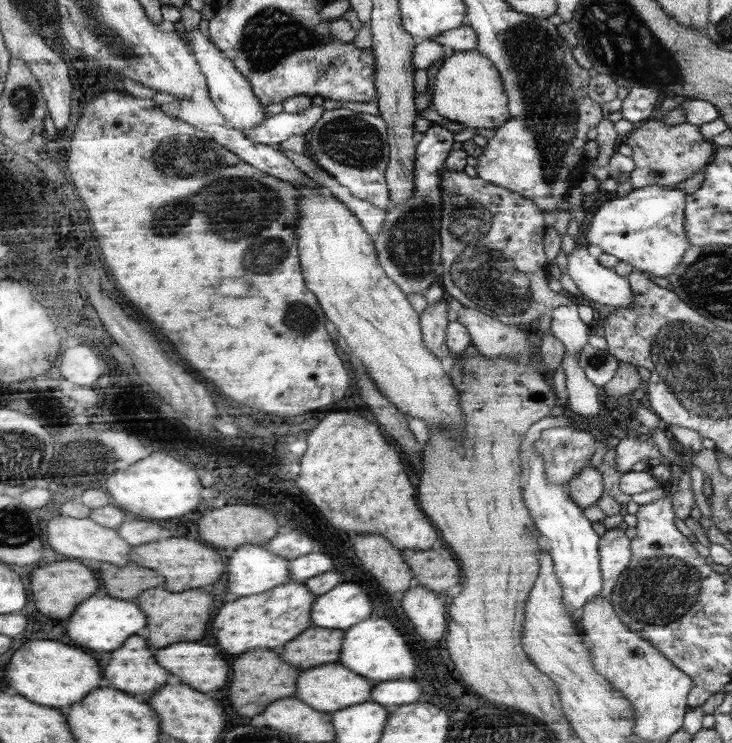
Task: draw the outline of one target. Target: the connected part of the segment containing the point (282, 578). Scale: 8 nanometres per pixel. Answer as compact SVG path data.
M244 544L230 556L228 590L252 596L292 582L289 560L268 552L265 545Z

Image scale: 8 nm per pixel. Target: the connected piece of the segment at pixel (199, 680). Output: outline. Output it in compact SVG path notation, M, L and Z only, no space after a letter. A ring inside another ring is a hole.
M198 642L172 644L170 648L158 650L158 660L162 660L162 664L166 664L166 668L184 684L202 688L202 692L220 690L228 684L228 660L214 646Z

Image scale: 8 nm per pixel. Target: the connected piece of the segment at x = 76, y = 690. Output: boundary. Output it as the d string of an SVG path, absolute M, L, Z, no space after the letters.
M30 640L20 646L10 658L6 680L12 688L18 690L20 696L30 696L30 700L38 700L38 704L46 704L52 708L72 706L88 696L92 690L100 686L102 670L98 660L88 652L56 642L56 640Z

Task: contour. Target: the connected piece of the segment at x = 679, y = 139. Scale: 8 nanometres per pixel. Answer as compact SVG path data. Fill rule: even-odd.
M653 119L637 124L629 132L626 144L632 147L634 170L630 173L630 182L634 188L644 188L657 184L658 186L674 187L694 173L702 171L712 160L716 145L706 139L698 126L684 121L682 124L670 126L661 119Z

